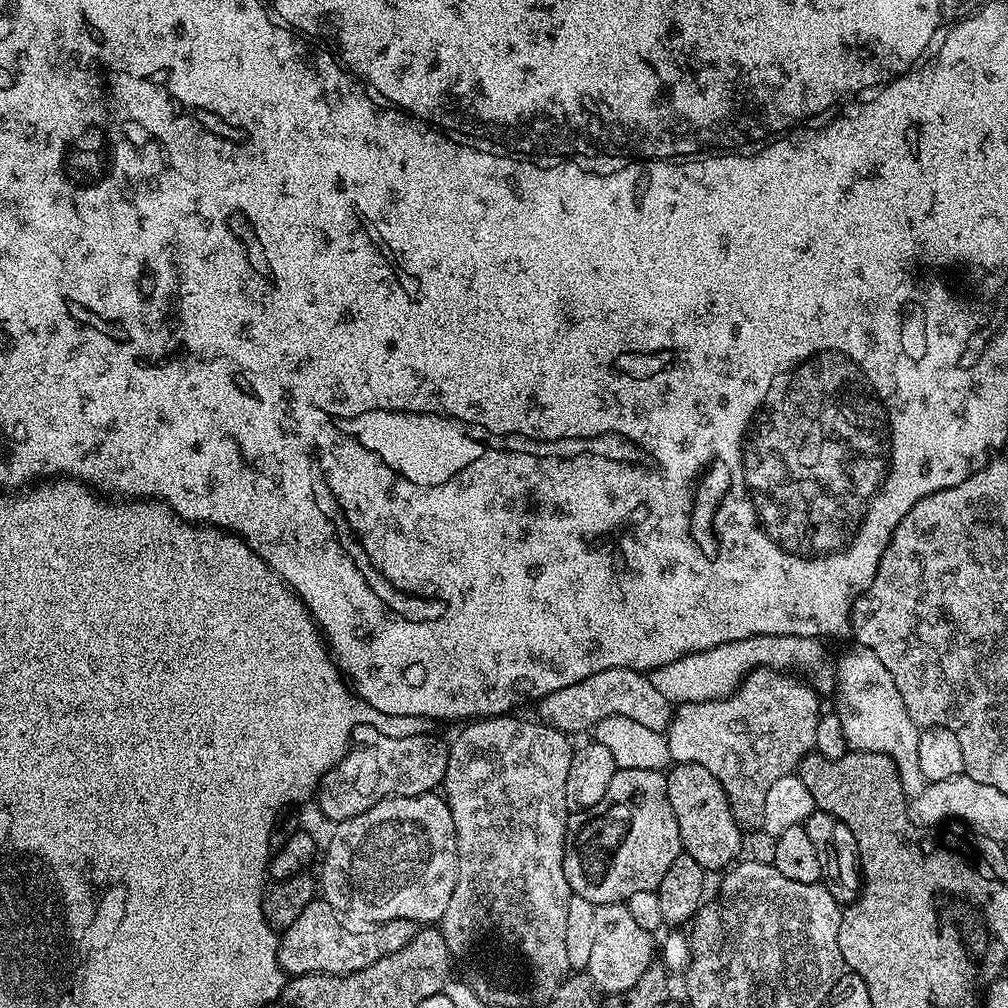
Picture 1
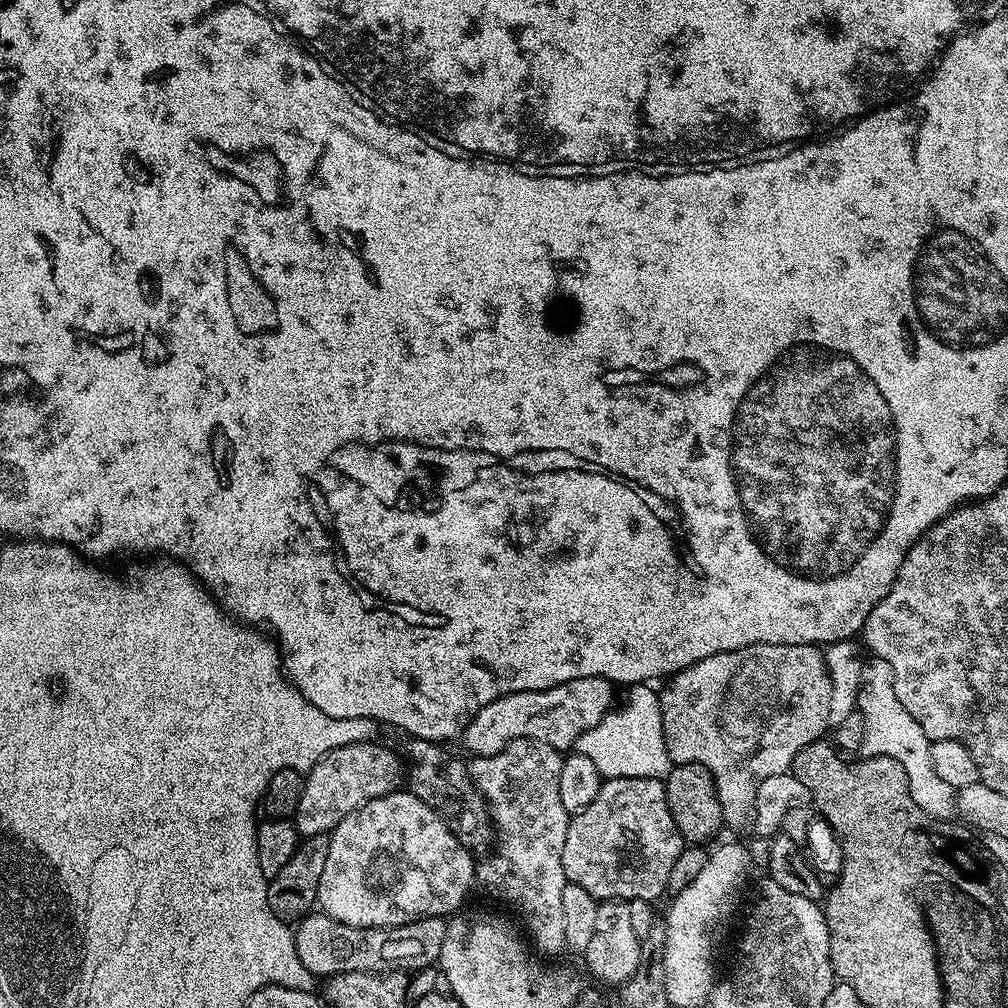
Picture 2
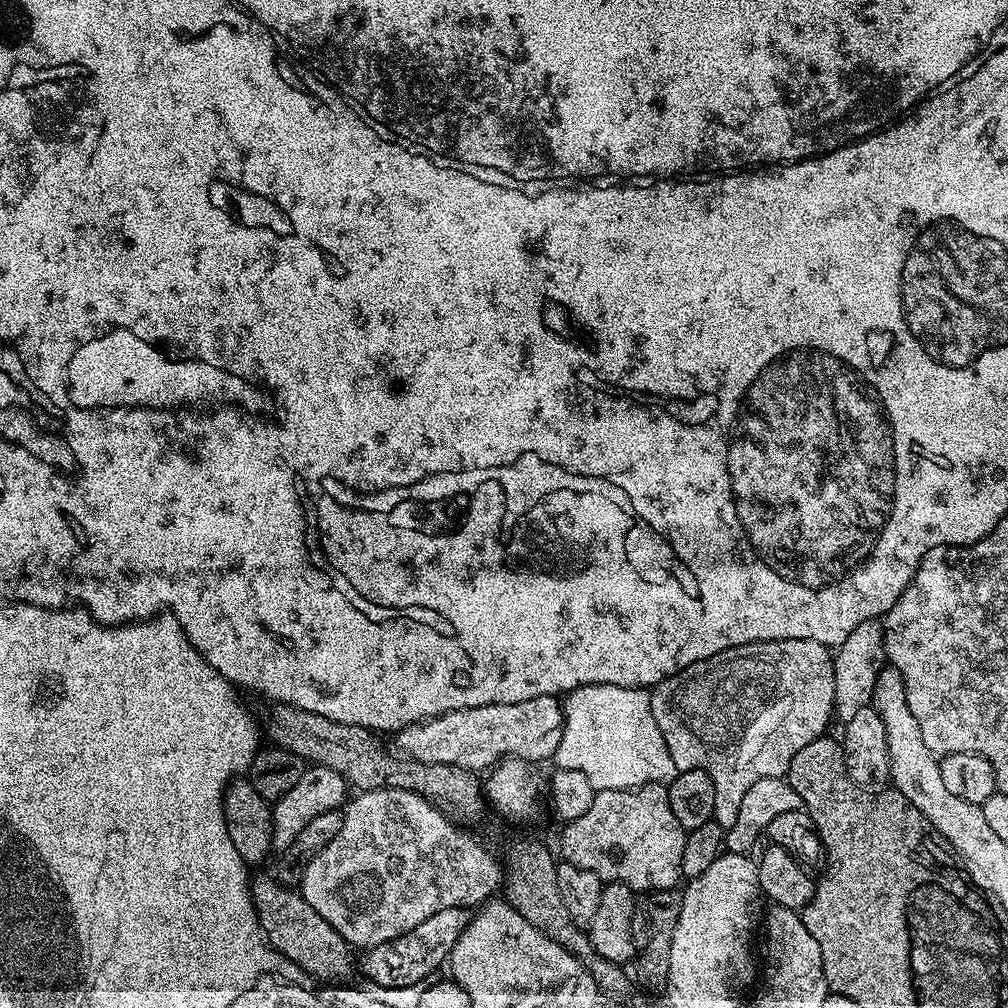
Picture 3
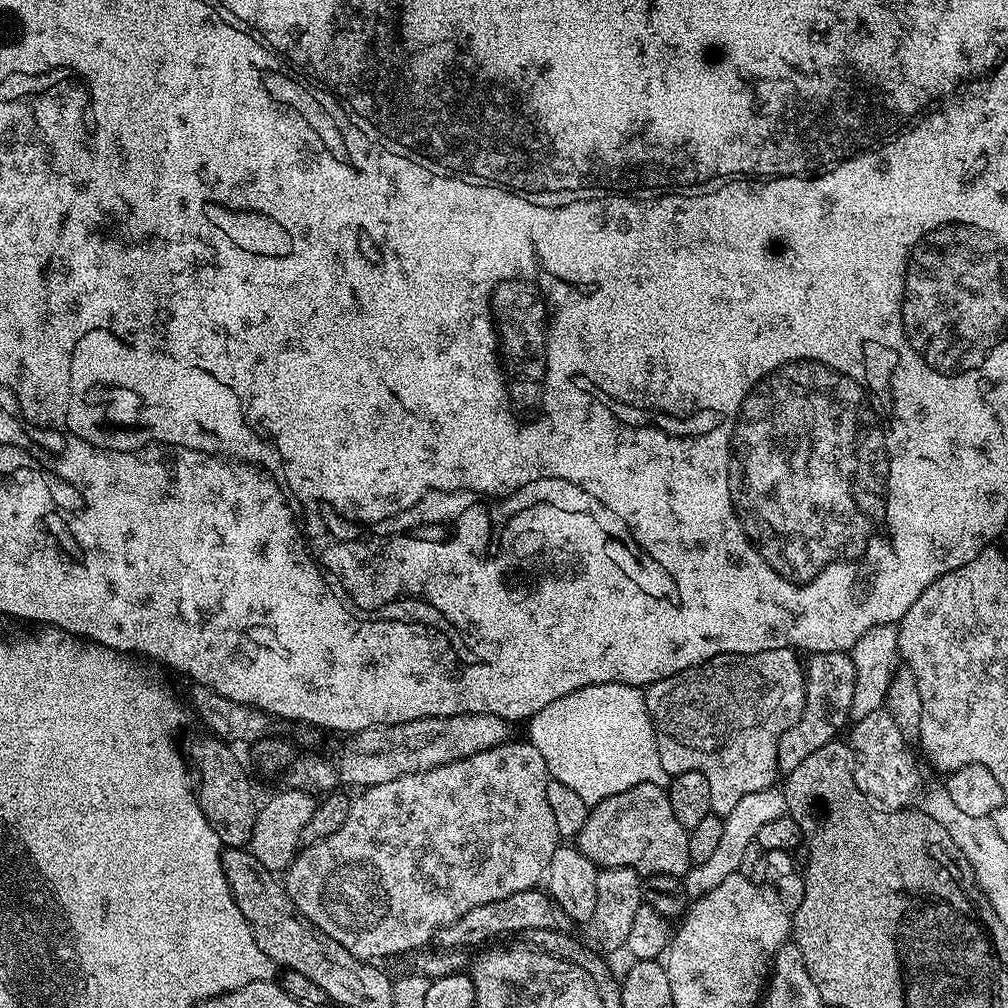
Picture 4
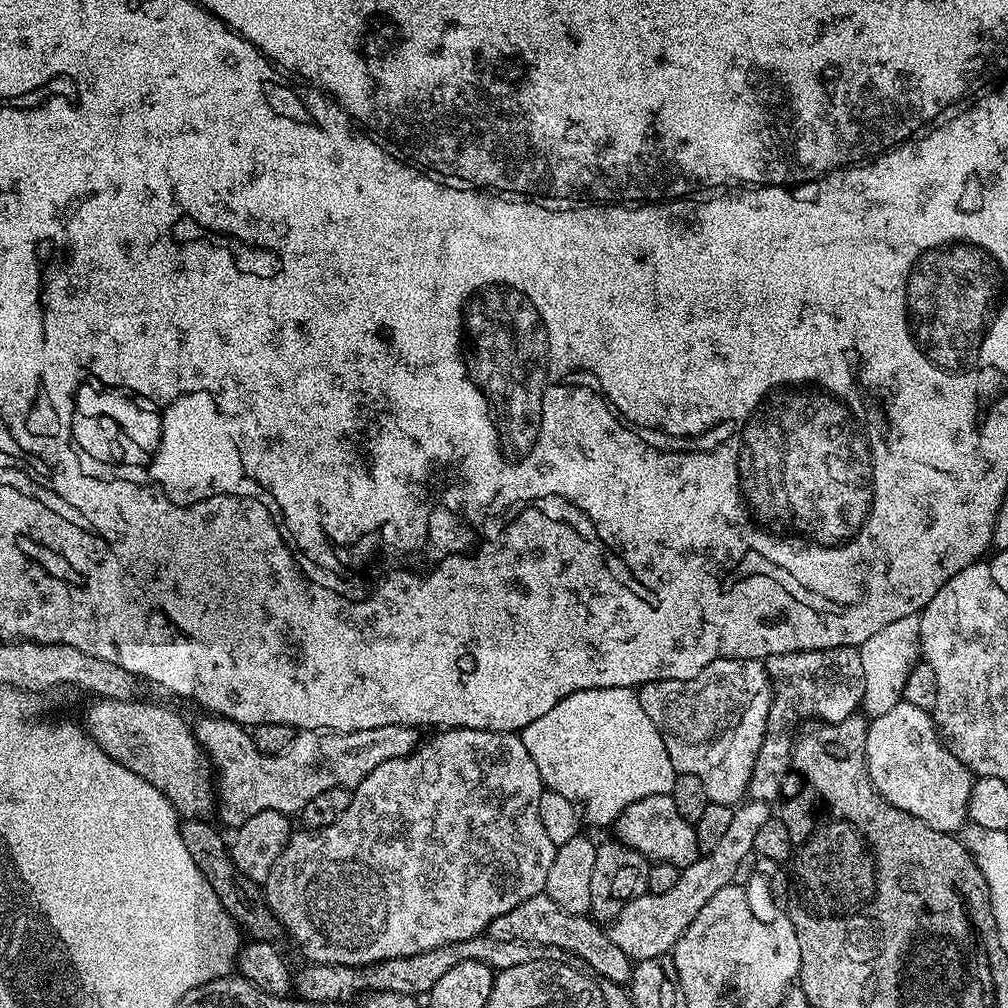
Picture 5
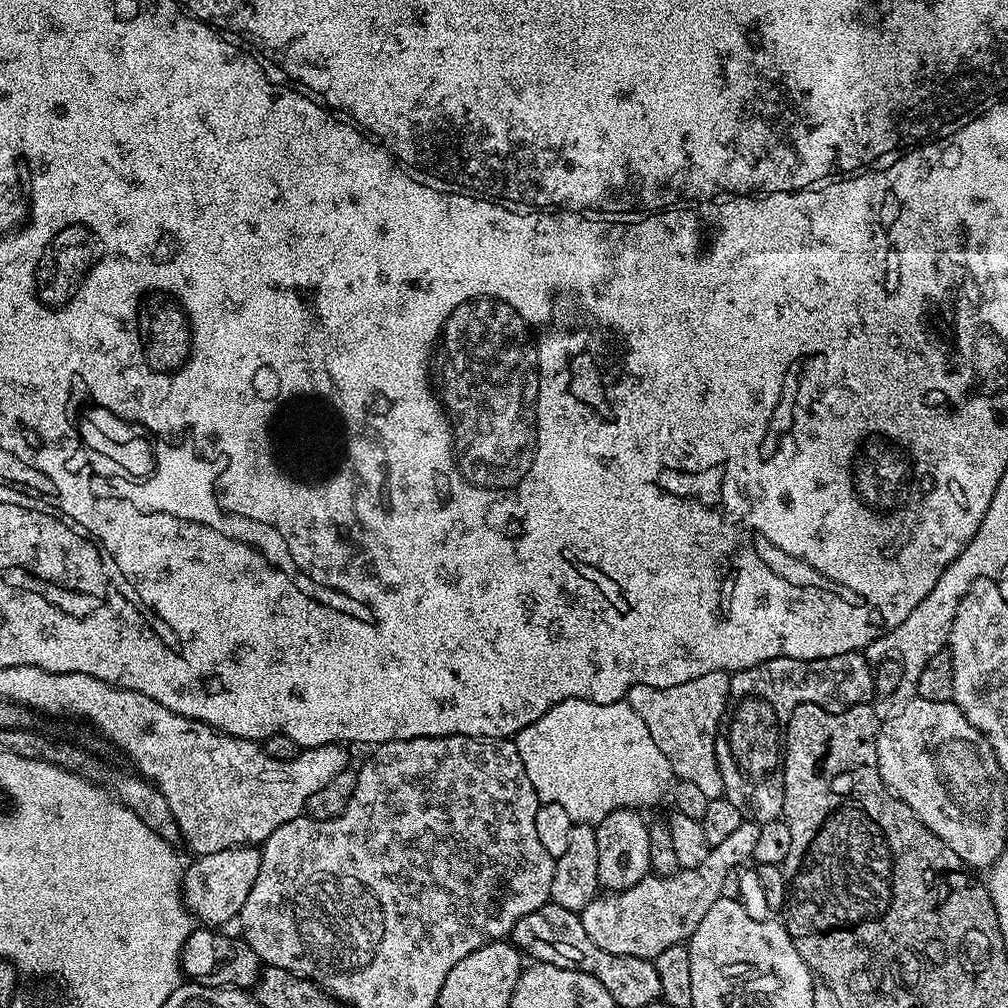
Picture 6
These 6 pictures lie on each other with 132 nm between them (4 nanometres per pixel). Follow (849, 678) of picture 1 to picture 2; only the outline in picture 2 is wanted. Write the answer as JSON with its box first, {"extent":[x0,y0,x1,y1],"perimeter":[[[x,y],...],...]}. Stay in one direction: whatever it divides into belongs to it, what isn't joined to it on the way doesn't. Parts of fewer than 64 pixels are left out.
{"extent":[856,658,956,822],"perimeter":[[[872,658],[865,663],[856,707],[864,719],[864,741],[859,755],[864,758],[886,756],[889,760],[897,760],[906,770],[914,802],[922,806],[925,814],[937,822],[955,817],[956,792],[946,786],[946,782],[942,782],[938,774],[934,774],[934,762],[930,762],[928,757],[929,738],[920,730],[918,722],[910,718],[906,706],[898,702],[898,693],[894,690],[894,670],[890,670],[890,662]]]}

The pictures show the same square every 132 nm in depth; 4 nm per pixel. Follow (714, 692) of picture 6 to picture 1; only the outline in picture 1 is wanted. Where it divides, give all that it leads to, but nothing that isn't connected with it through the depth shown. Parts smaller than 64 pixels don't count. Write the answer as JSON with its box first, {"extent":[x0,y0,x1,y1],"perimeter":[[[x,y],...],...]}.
{"extent":[667,668,822,830],"perimeter":[[[756,668],[740,683],[739,688],[720,700],[681,703],[668,723],[667,738],[672,760],[676,764],[706,766],[726,790],[730,810],[741,829],[760,830],[766,814],[766,793],[778,778],[793,775],[802,758],[815,749],[814,734],[822,715],[821,697],[811,683],[803,684],[801,677],[772,668]]]}

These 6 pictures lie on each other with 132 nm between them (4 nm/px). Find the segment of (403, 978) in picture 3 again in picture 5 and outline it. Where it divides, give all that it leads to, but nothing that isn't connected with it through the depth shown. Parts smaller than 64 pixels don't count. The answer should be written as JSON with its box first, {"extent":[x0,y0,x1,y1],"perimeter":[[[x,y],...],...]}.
{"extent":[487,895,634,985],"perimeter":[[[538,895],[526,898],[514,910],[506,910],[506,914],[498,914],[494,922],[490,922],[487,936],[498,938],[498,942],[530,942],[538,946],[554,946],[557,953],[569,952],[572,956],[584,960],[583,967],[591,970],[597,977],[615,984],[627,985],[632,978],[634,962],[608,937],[607,931],[597,921],[587,915],[570,914],[554,902],[554,898]]]}

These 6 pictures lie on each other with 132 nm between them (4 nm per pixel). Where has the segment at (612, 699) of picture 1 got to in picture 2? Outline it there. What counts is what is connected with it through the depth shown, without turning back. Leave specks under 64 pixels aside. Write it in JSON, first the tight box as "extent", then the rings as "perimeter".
{"extent":[462,676,617,756],"perimeter":[[[595,676],[594,678],[574,678],[574,682],[562,682],[558,686],[550,686],[550,690],[530,690],[529,692],[506,694],[482,706],[482,710],[478,710],[478,714],[472,716],[470,723],[464,725],[462,733],[464,748],[472,756],[489,756],[498,754],[498,750],[502,750],[515,740],[537,740],[557,750],[571,749],[579,736],[586,734],[590,726],[596,726],[606,713],[612,711],[615,691],[617,692],[617,689],[611,680]]]}

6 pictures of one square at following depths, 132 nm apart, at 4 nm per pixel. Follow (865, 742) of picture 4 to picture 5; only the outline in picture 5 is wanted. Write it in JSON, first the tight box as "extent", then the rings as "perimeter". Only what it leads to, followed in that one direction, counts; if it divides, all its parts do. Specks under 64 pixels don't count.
{"extent":[864,702,974,834],"perimeter":[[[902,702],[886,710],[886,714],[871,717],[864,747],[864,768],[876,787],[876,793],[898,810],[922,818],[922,822],[934,826],[939,832],[956,834],[963,829],[968,820],[968,799],[974,774],[950,751],[936,731],[936,722],[929,709]]]}

